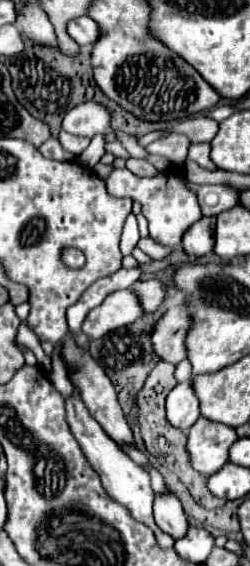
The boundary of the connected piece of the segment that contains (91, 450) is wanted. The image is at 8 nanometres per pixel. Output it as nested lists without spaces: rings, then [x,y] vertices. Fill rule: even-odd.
[[[73,387],[73,393],[71,397],[65,399],[65,411],[67,411],[67,423],[71,427],[71,433],[73,437],[77,439],[77,443],[81,445],[85,457],[89,459],[89,463],[93,465],[93,469],[99,473],[101,481],[103,481],[103,487],[107,489],[107,493],[121,505],[125,505],[129,509],[129,513],[145,523],[147,527],[151,528],[156,536],[158,546],[163,549],[169,549],[173,547],[175,541],[170,535],[161,531],[157,527],[153,517],[153,499],[155,499],[155,493],[151,489],[151,479],[149,479],[149,473],[145,469],[141,469],[137,463],[133,463],[125,453],[121,453],[117,449],[117,443],[113,443],[113,439],[109,439],[105,435],[105,431],[101,429],[101,425],[97,425],[97,421],[89,415],[87,407],[83,405],[81,397],[79,397],[79,391]]]

